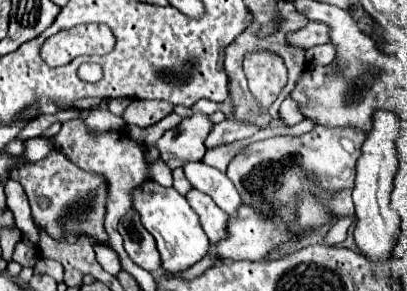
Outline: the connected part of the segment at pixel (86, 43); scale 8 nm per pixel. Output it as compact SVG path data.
M79 25L47 39L41 57L47 65L67 65L79 55L105 55L113 49L115 37L107 25Z

